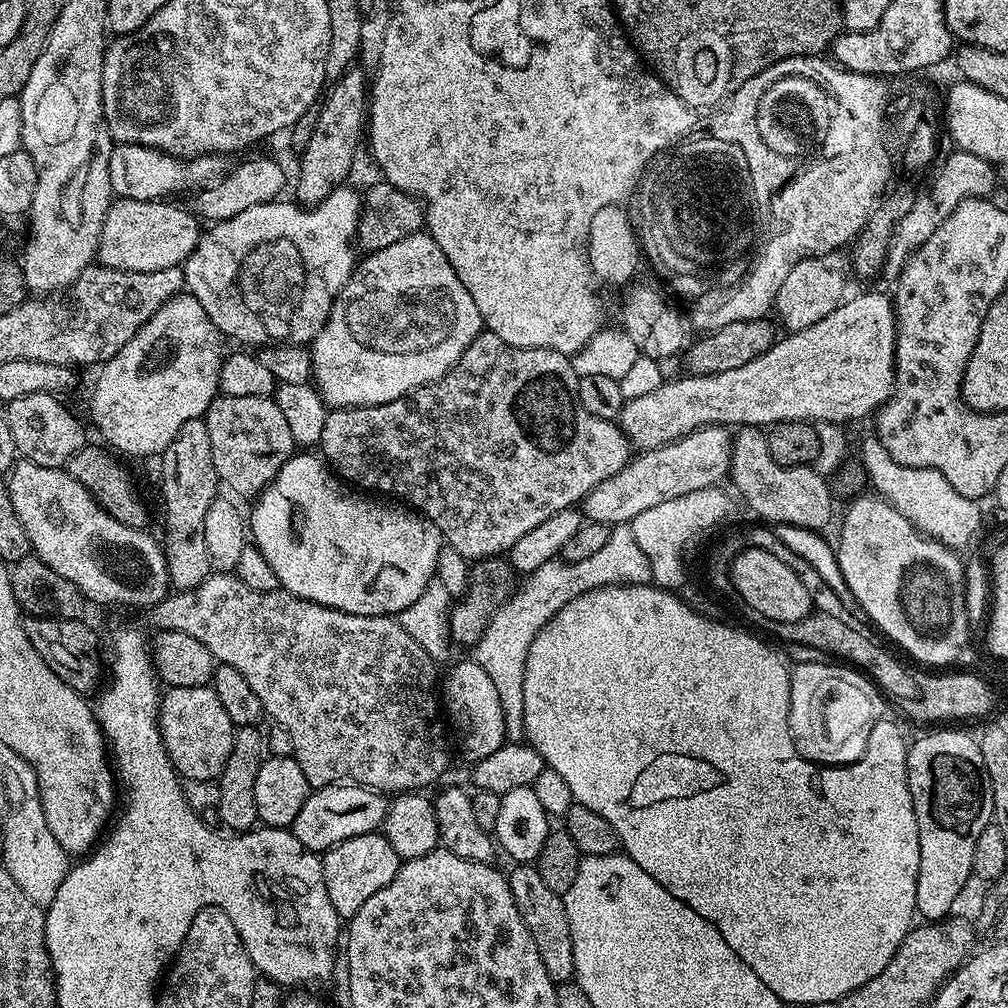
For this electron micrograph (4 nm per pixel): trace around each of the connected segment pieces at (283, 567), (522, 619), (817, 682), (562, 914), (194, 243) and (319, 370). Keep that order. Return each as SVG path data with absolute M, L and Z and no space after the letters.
M293 455L289 463L282 465L276 477L272 479L272 482L262 489L259 496L255 497L253 504L256 505L252 508L252 522L250 518L251 543L255 544L257 550L264 555L266 562L270 562L270 566L274 566L274 574L278 574L280 588L283 591L294 594L303 600L318 602L322 606L330 606L334 610L342 610L350 614L395 617L402 610L406 610L406 606L410 606L410 602L414 602L418 598L418 594L422 594L422 590L426 590L428 583L436 576L438 552L442 545L442 537L438 526L434 526L434 522L425 519L412 520L414 512L408 506L391 508L388 504L375 504L372 501L375 499L368 494L360 494L360 497L355 500L354 497L348 496L348 491L350 491L349 485L339 478L334 479L332 470L328 468L325 461L319 455L300 455Z
M616 526L612 528L610 538L590 558L574 560L563 565L565 568L557 566L538 566L527 577L528 580L519 585L502 607L490 618L482 638L474 645L474 659L482 670L486 670L486 678L494 682L494 690L498 692L498 702L502 706L502 714L505 723L504 734L509 741L520 742L525 739L524 725L520 723L524 718L524 679L526 678L526 654L530 654L534 638L545 626L548 625L576 596L581 596L587 592L593 592L595 588L605 588L607 584L646 584L652 580L651 563L647 560L646 554L638 546L637 539L628 526Z
M821 661L802 662L791 669L788 725L798 754L815 764L840 767L864 756L871 730L880 720L891 717L891 703L871 679L857 669Z
M535 863L516 864L513 869L513 872L507 873L510 894L514 894L518 914L522 914L522 922L526 922L534 938L534 946L538 946L538 954L542 954L542 966L546 966L546 974L550 974L555 984L567 984L575 977L576 971L563 895L550 890L550 886L542 882L542 874L538 874Z
M113 199L100 235L99 263L106 268L131 272L181 267L198 246L202 224L187 207L179 208L172 203L176 202Z
M427 230L416 231L409 234L408 237L400 238L393 245L386 246L385 249L367 253L359 261L358 267L346 282L346 286L336 295L336 301L330 310L324 329L317 334L310 345L314 387L320 397L324 399L324 403L332 408L365 408L375 404L394 402L398 398L408 395L415 388L420 388L423 384L432 384L435 380L444 377L456 365L458 358L462 358L466 346L470 346L470 342L474 342L474 338L483 328L484 320L478 314L478 306L474 306L474 298L470 298L470 290L466 290L466 286L462 286L454 266L450 266L450 258L446 258L446 254L442 254L442 246L438 246L438 242L434 242L434 238Z

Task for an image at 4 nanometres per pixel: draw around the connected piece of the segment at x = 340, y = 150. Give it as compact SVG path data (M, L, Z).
M353 66L339 78L331 81L315 113L316 121L310 134L310 142L306 142L306 146L299 153L300 181L296 184L295 199L301 205L321 204L336 188L347 181L344 179L352 172L352 163L356 160L356 147L362 144L370 107L370 80L369 77L364 77L364 73L366 72L363 67Z

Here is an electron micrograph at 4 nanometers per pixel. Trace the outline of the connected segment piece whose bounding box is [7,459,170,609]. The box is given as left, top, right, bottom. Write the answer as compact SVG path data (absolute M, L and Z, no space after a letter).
M21 459L14 463L7 477L10 502L14 502L14 514L26 530L32 543L32 552L40 557L50 570L62 574L62 578L74 582L82 590L85 601L96 604L133 604L147 609L155 606L170 592L168 561L164 558L161 541L151 536L151 531L131 528L114 518L86 490L82 482L75 480L64 468L47 468Z

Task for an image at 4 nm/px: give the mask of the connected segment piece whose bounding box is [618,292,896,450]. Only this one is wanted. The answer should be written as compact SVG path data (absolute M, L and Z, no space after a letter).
M864 292L853 300L845 299L836 309L813 325L797 327L793 336L777 339L758 358L746 362L746 366L738 366L734 370L722 370L722 374L710 374L709 376L694 376L684 374L681 380L668 380L641 396L625 399L624 408L620 411L618 423L624 435L628 437L628 443L633 449L647 450L668 444L672 440L693 432L695 428L705 428L710 424L721 426L771 426L780 424L783 420L807 420L809 422L823 422L825 424L847 425L847 420L860 420L863 416L871 417L876 409L881 408L888 401L888 395L892 392L892 386L896 382L896 310L891 299L888 300L880 292Z

